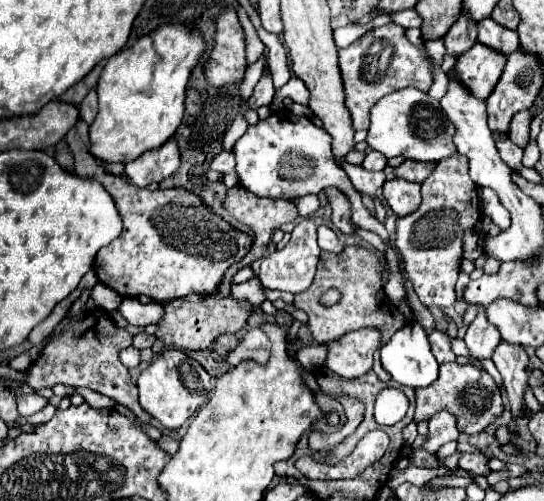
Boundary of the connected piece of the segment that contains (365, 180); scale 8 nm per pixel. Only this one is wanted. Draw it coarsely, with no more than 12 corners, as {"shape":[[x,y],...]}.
{"shape":[[342,162],[354,188],[374,197],[385,183],[383,171],[369,172],[361,164]]}

